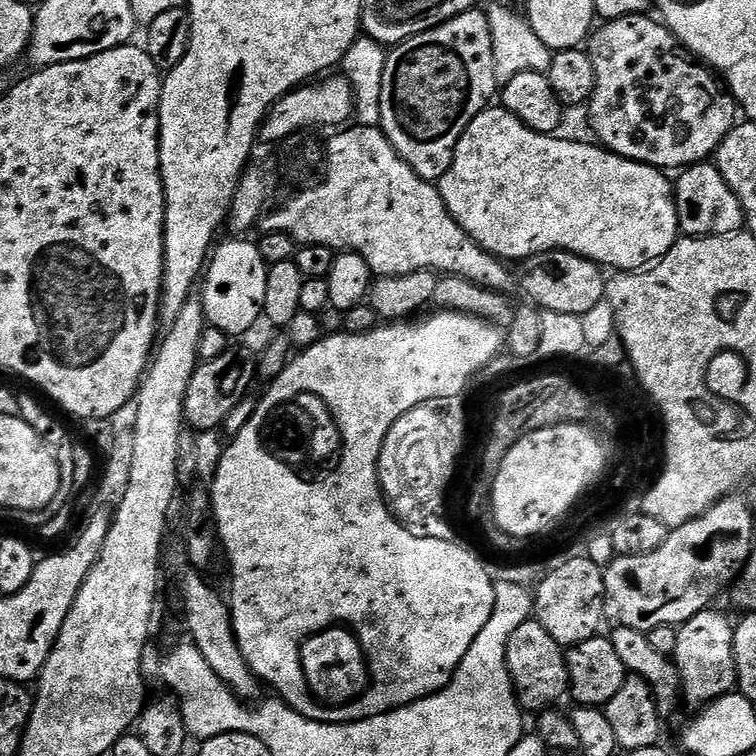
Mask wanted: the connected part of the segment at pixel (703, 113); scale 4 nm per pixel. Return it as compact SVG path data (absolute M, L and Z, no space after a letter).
M645 14L618 18L601 23L593 31L586 51L594 62L596 81L586 111L592 132L597 136L593 137L609 152L639 164L649 164L651 168L683 170L715 157L726 134L738 123L738 105L731 92L722 91L717 73L686 54L673 32L659 19L650 17Z

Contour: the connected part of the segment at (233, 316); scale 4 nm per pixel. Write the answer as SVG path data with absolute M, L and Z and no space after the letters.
M222 240L215 245L206 265L198 299L204 307L205 321L211 327L225 332L229 338L236 338L246 335L256 323L261 323L266 302L266 278L270 265L263 260L256 242Z

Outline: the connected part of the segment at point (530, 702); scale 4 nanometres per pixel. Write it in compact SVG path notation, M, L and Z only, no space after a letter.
M530 619L514 634L510 634L508 643L508 669L512 675L512 684L516 687L516 698L525 713L539 714L551 709L555 700L560 700L569 691L567 658L565 649L536 619Z

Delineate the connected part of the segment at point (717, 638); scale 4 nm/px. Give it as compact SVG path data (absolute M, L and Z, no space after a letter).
M712 611L694 614L694 618L677 627L678 646L674 646L671 655L680 676L682 700L688 704L696 704L695 706L714 702L737 687L734 624L722 613Z

